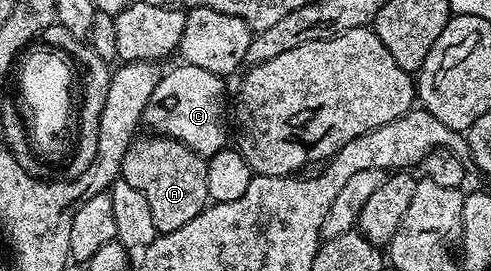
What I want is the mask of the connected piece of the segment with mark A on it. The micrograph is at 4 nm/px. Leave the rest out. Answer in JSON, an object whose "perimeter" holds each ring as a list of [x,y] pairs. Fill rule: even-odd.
{"perimeter":[[[143,133],[136,137],[123,158],[121,177],[149,201],[156,232],[173,233],[185,221],[193,221],[208,206],[207,159],[168,135]]]}

